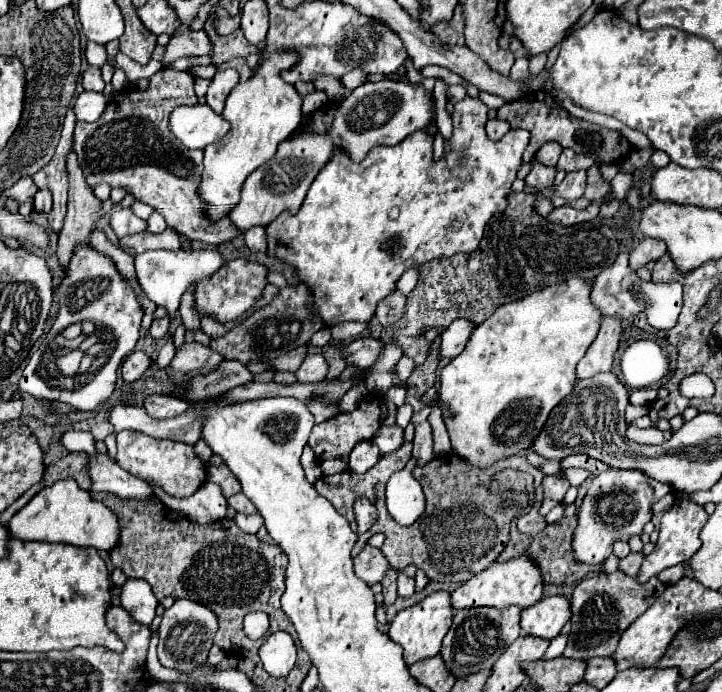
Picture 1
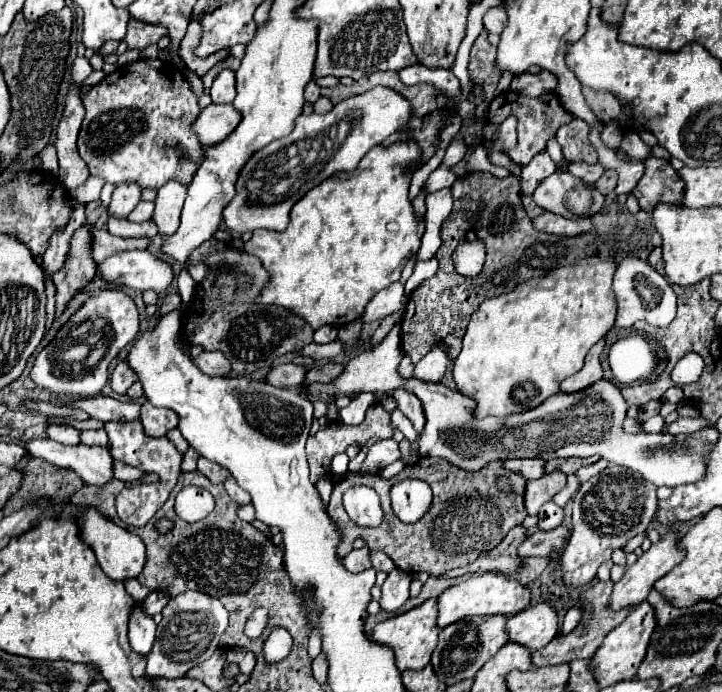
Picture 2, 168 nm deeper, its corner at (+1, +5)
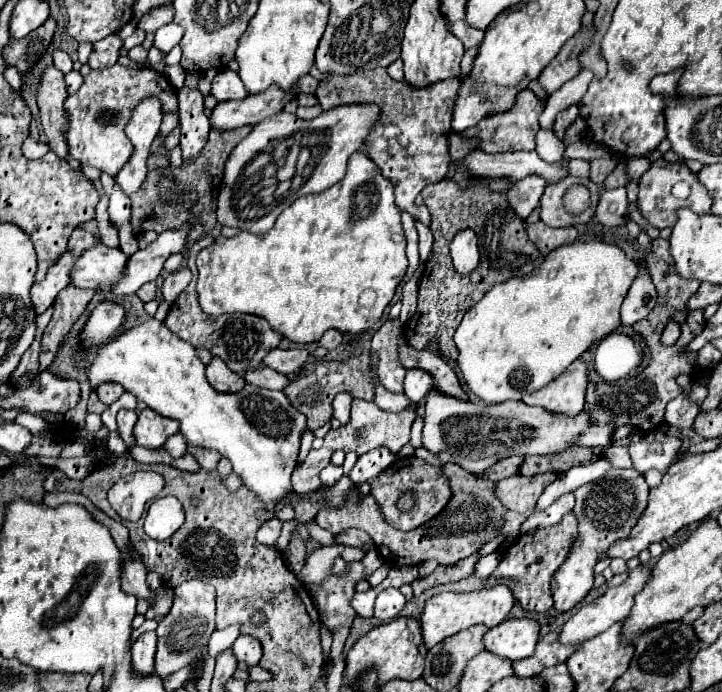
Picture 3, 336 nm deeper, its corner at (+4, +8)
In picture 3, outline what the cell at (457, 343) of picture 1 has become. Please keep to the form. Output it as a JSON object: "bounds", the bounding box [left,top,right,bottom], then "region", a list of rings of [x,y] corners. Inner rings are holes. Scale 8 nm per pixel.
{"bounds":[405,370,431,402],"region":[[[409,370],[405,376],[405,396],[411,402],[419,402],[429,390],[431,390],[431,376],[427,376],[427,372],[419,372],[419,370]]]}

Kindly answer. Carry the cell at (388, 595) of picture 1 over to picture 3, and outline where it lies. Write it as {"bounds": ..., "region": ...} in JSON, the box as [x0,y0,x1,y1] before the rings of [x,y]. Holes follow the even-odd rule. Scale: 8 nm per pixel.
{"bounds":[335,530,375,550],"region":[[[345,530],[341,534],[335,536],[335,544],[345,544],[345,546],[357,546],[357,548],[363,548],[363,550],[373,550],[375,544],[373,540],[367,536],[367,532],[363,530]]]}

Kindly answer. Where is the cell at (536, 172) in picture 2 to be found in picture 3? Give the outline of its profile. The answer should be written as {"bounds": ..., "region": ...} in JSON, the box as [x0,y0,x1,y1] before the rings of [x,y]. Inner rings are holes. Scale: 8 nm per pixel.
{"bounds":[507,176,547,220],"region":[[[531,176],[527,180],[519,180],[513,186],[511,194],[507,194],[507,200],[509,200],[509,208],[515,212],[517,218],[527,220],[527,216],[537,208],[545,186],[547,184],[543,184],[543,180],[539,180],[537,176]]]}

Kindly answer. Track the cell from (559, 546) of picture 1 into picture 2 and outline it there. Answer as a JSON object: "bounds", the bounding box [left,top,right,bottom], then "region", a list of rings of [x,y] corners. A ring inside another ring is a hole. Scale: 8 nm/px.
{"bounds":[444,525,528,577],"region":[[[516,525],[504,537],[504,541],[498,547],[494,547],[488,553],[482,553],[474,563],[470,563],[466,567],[448,571],[448,575],[444,575],[444,577],[462,577],[462,575],[486,573],[486,571],[492,571],[492,569],[496,569],[500,573],[512,573],[512,575],[516,575],[516,571],[520,571],[520,567],[524,565],[524,559],[518,555],[518,547],[526,539],[528,539],[526,527],[524,525]]]}

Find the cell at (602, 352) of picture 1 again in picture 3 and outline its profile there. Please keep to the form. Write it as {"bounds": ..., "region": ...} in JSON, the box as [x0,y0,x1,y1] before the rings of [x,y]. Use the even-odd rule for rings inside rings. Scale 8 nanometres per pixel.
{"bounds":[521,358,587,416],"region":[[[579,358],[559,378],[543,386],[539,392],[525,394],[521,402],[529,406],[541,406],[557,416],[575,416],[577,412],[583,410],[585,388],[587,388],[587,368]]]}

